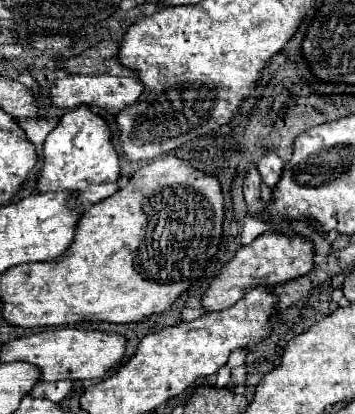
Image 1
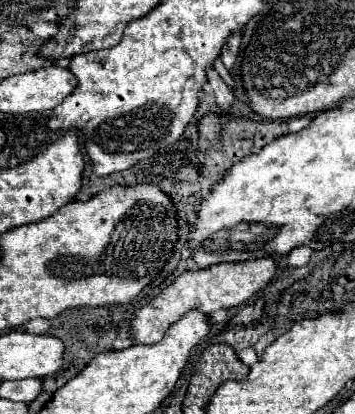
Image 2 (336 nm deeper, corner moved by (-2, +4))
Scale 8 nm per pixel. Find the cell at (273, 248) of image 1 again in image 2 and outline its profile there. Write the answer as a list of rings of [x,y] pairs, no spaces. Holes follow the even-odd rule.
[[[271,257],[245,261],[245,263],[219,263],[217,267],[209,269],[197,269],[187,271],[179,275],[171,285],[167,285],[157,297],[153,297],[147,305],[137,309],[131,317],[131,337],[137,345],[153,345],[159,343],[165,335],[165,331],[179,321],[187,311],[201,311],[205,315],[211,315],[217,309],[229,309],[235,305],[241,305],[249,297],[253,297],[257,291],[265,289],[265,285],[275,275],[275,261]]]

